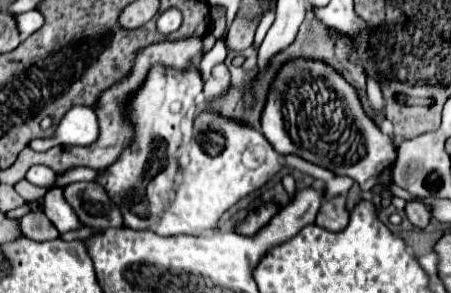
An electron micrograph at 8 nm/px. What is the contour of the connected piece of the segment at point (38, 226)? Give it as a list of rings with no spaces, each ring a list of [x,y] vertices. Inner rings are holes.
[[[31,211],[21,217],[19,219],[19,228],[23,235],[38,242],[59,237],[59,231],[43,212]]]

